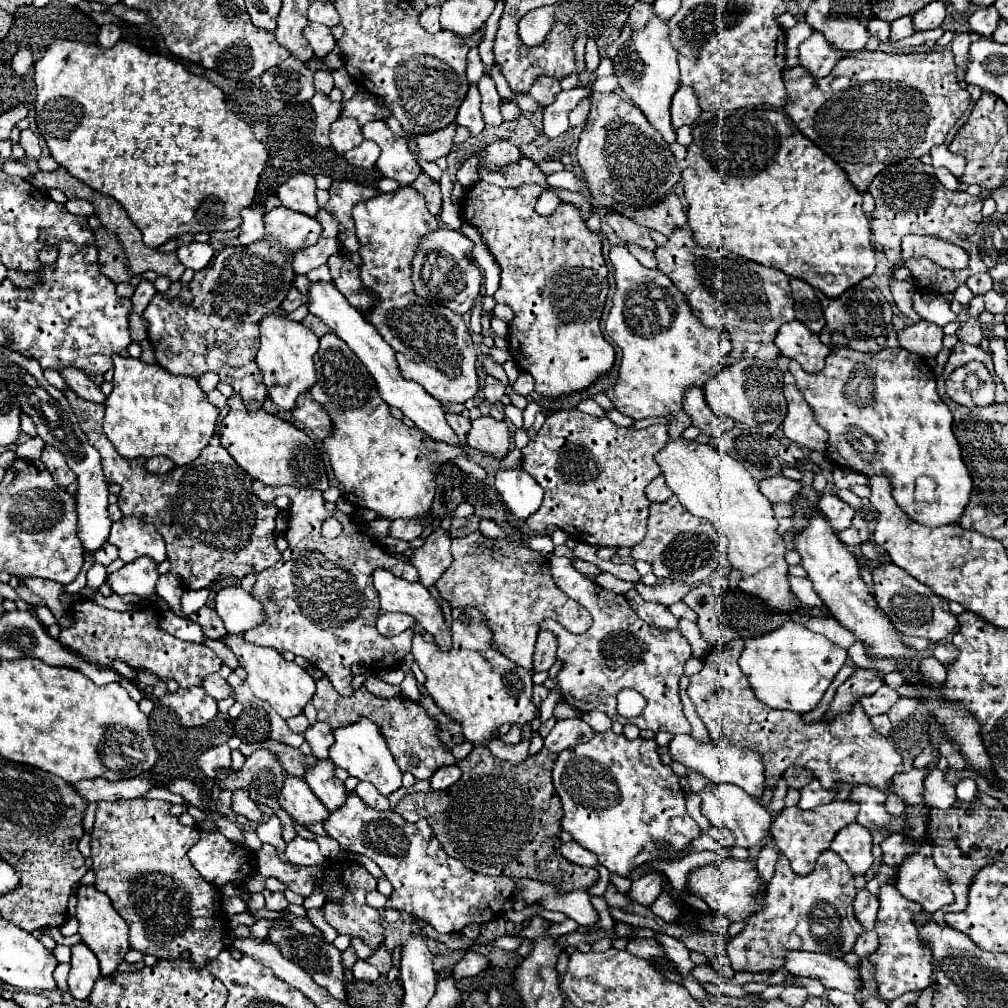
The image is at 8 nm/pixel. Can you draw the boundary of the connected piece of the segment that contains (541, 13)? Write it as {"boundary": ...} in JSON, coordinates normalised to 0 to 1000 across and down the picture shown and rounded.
{"boundary":[[[549,6],[527,10],[515,22],[515,38],[519,40],[521,46],[527,46],[527,48],[535,46],[551,22],[553,22],[553,18],[551,18]]]}

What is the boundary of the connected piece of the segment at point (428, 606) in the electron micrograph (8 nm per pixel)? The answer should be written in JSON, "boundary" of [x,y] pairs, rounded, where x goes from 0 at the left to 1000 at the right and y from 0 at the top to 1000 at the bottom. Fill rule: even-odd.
{"boundary":[[[372,565],[370,567],[370,579],[376,587],[376,595],[378,595],[378,607],[404,607],[408,609],[426,629],[432,631],[432,637],[438,645],[443,645],[447,641],[447,627],[439,615],[439,607],[434,599],[434,595],[426,589],[426,585],[418,579],[418,577],[404,577],[400,573],[394,573],[392,569],[388,569],[386,565]]]}

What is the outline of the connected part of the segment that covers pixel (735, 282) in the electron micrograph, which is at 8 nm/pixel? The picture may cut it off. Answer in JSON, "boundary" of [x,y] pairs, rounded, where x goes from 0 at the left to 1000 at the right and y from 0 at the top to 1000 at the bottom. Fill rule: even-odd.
{"boundary":[[[676,224],[664,238],[650,248],[652,266],[664,274],[680,292],[688,310],[699,323],[719,325],[727,339],[725,355],[769,357],[773,347],[767,339],[775,321],[789,317],[783,274],[771,266],[751,262],[747,258],[721,256],[721,250],[693,244],[686,236],[684,224]],[[717,252],[717,256],[713,254]]]}

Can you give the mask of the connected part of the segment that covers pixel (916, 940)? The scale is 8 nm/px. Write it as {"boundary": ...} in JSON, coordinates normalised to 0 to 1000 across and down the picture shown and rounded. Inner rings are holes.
{"boundary":[[[878,877],[872,883],[872,909],[868,913],[868,925],[872,927],[872,940],[862,948],[862,954],[868,960],[868,972],[874,990],[880,994],[888,992],[898,984],[914,984],[926,976],[926,944],[922,938],[914,938],[912,921],[906,909],[918,903],[910,895],[902,895],[886,877]]]}

